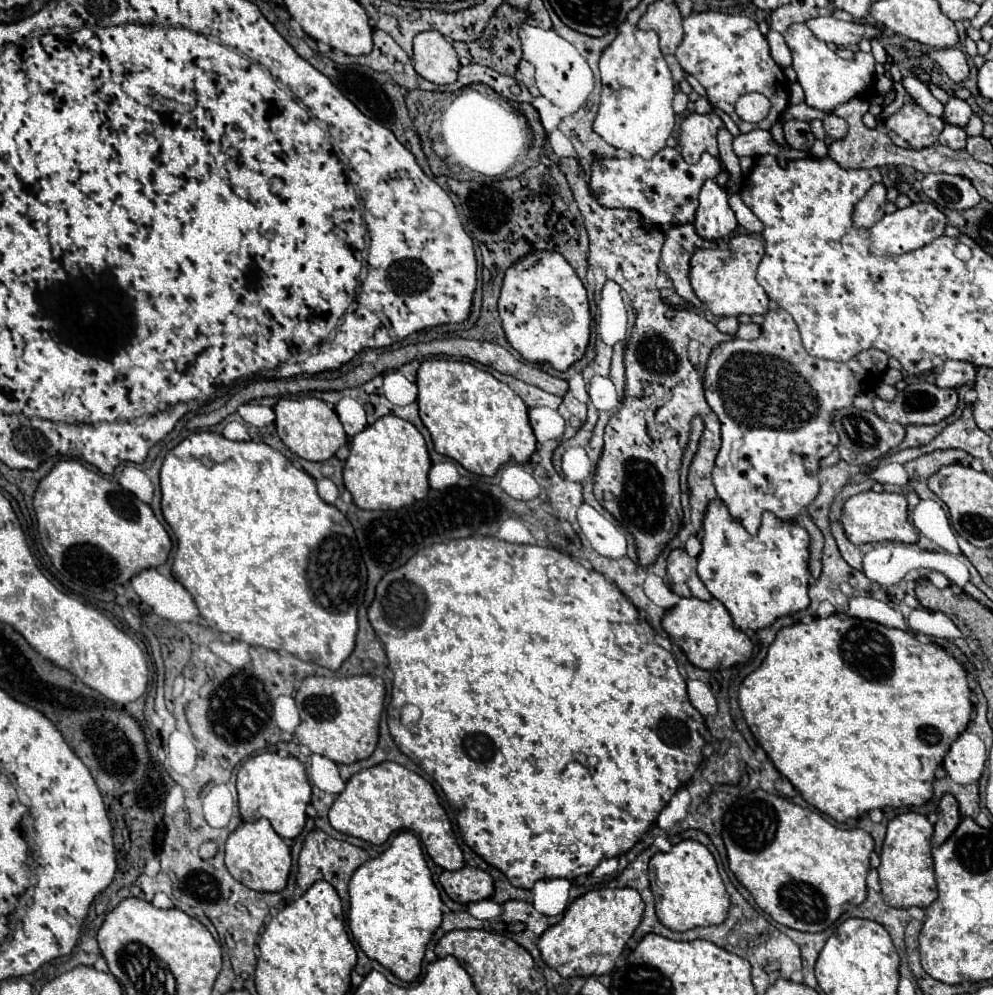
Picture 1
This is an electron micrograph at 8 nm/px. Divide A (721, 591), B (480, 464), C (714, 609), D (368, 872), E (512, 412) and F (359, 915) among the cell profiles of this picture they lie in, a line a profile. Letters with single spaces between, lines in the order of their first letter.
A
B E
C
D F

